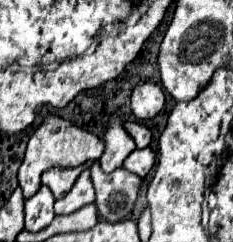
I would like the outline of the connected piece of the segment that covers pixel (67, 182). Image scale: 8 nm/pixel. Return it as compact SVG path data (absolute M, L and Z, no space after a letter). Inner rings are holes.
M82 164L82 166L74 168L74 170L58 170L58 168L52 168L50 172L44 172L42 184L48 186L56 198L62 198L64 194L70 192L70 188L74 186L74 182L80 176L80 172L86 170L88 166L90 164Z

